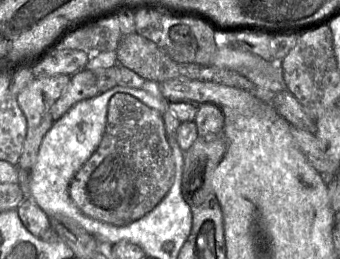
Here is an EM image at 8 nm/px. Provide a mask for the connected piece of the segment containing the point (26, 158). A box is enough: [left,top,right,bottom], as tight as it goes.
[16,76,70,172]

